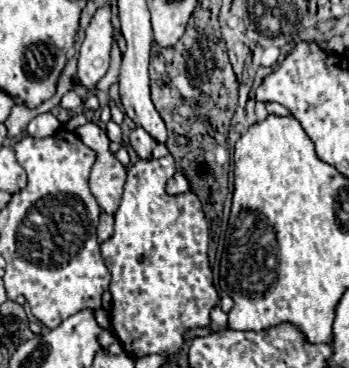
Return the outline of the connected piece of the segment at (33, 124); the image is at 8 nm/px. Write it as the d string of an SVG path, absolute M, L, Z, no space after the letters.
M42 113L30 121L28 135L34 139L44 139L44 137L52 137L60 127L62 123L52 113Z

